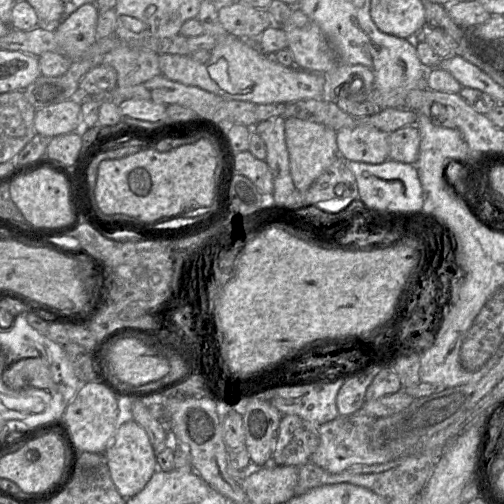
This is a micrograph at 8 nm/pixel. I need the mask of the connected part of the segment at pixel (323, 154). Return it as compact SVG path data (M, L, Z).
M298 118L285 121L285 140L289 153L290 173L298 191L305 193L313 181L327 169L338 154L337 131L322 123L310 122Z

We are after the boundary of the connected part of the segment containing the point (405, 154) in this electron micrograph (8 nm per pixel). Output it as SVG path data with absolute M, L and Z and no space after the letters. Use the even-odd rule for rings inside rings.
M415 125L406 126L389 134L389 159L415 164L418 160L420 133Z

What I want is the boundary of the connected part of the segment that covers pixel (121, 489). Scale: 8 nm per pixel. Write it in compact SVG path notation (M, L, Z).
M133 419L119 424L110 445L104 452L104 460L117 491L125 499L131 498L143 490L158 470L155 451L149 437Z

